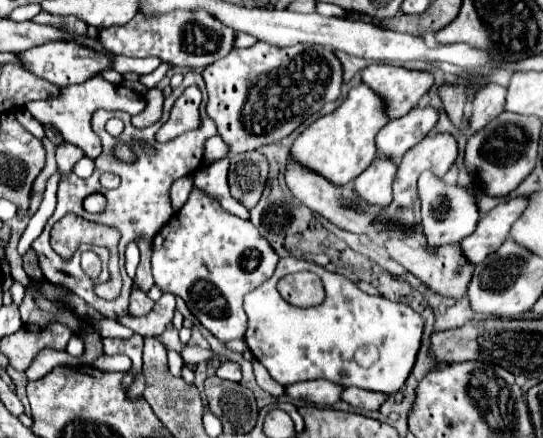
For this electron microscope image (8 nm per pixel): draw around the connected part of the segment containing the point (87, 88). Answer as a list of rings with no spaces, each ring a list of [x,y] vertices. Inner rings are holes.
[[[101,76],[89,78],[87,82],[75,84],[75,86],[65,86],[61,88],[59,96],[47,98],[47,100],[35,100],[25,106],[41,124],[53,124],[67,142],[79,146],[85,156],[95,160],[101,154],[101,140],[99,136],[91,130],[91,116],[95,110],[105,108],[105,110],[133,110],[133,114],[139,114],[145,108],[145,98],[129,88],[123,88],[119,84],[111,84],[103,80]]]

